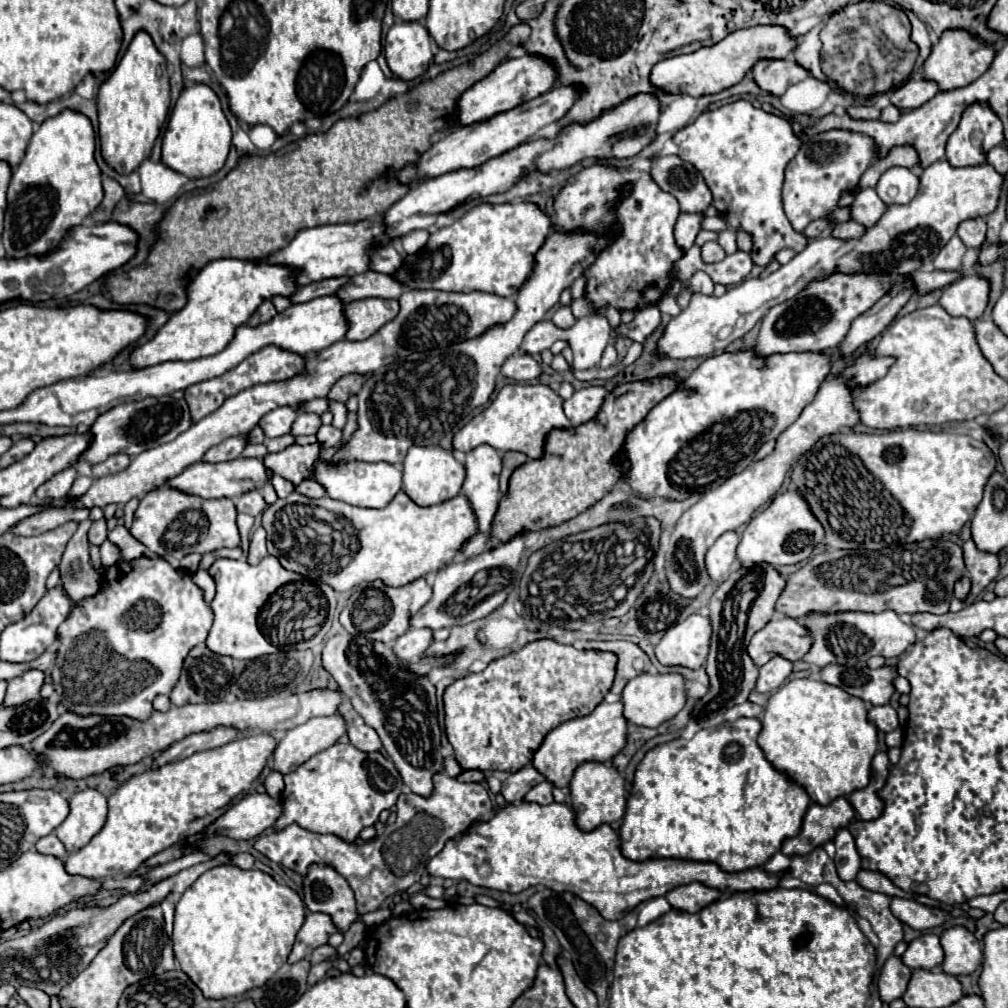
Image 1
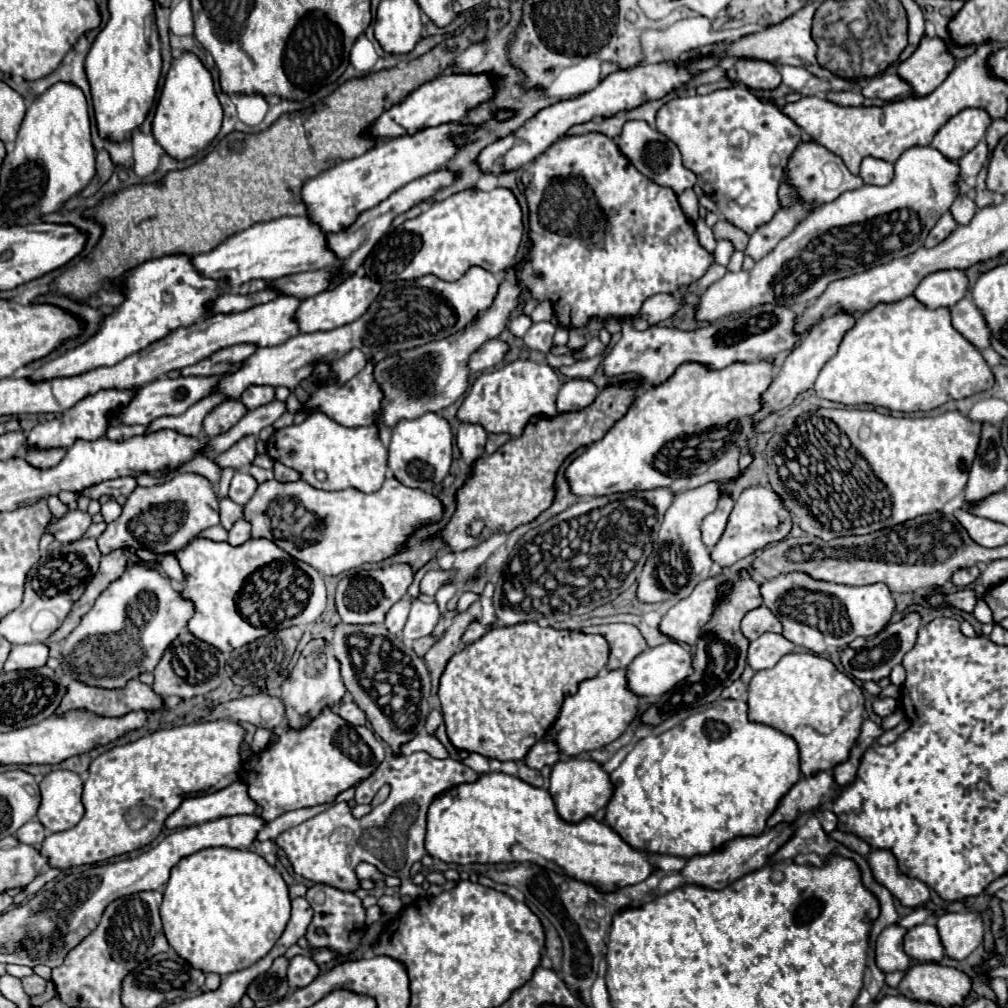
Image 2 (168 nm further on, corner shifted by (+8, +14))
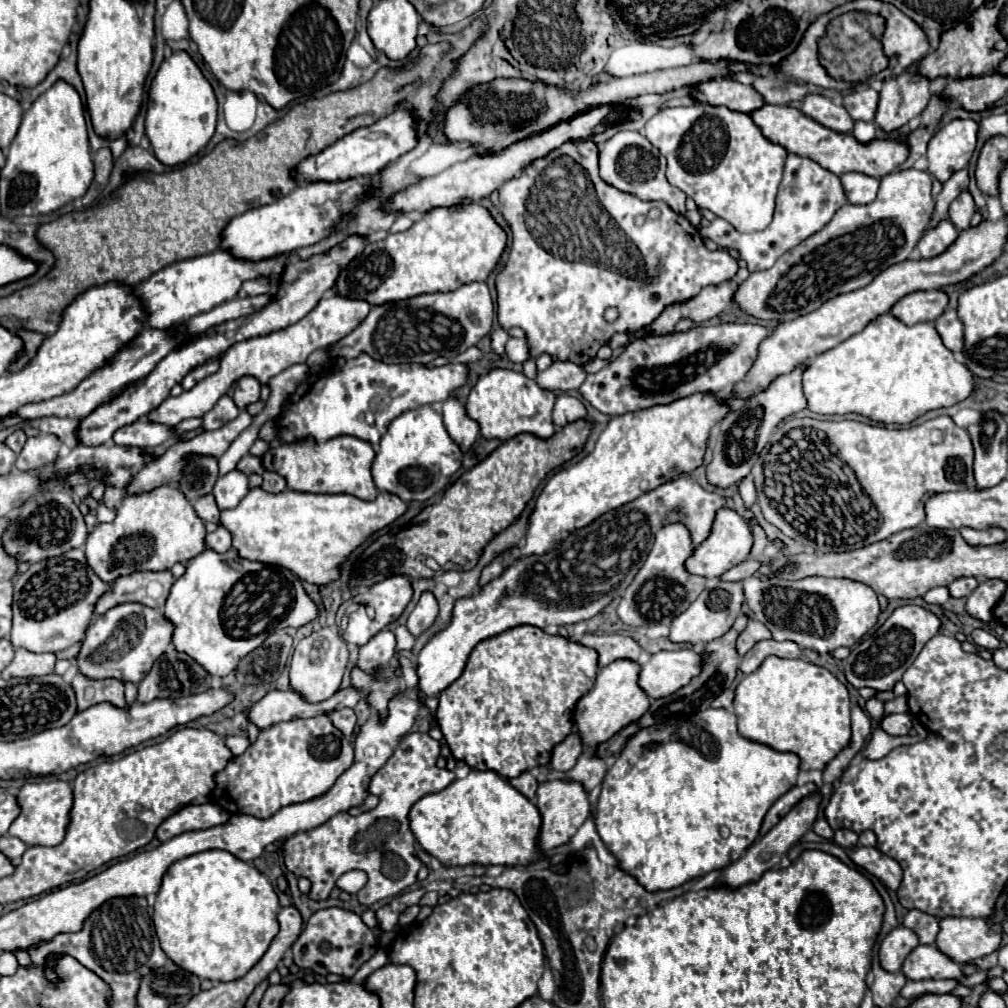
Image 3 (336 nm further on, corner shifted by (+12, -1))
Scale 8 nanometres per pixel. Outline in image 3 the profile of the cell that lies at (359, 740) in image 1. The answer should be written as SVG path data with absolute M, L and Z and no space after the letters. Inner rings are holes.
M339 709L339 711L331 711L331 721L333 725L345 735L345 737L351 737L353 731L355 731L355 713L353 709Z

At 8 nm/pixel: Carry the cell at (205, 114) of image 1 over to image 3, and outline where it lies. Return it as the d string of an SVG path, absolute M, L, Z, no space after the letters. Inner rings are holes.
M173 51L173 55L159 65L147 95L145 133L151 141L155 157L165 165L185 163L209 143L215 133L215 125L217 99L211 83L185 51Z

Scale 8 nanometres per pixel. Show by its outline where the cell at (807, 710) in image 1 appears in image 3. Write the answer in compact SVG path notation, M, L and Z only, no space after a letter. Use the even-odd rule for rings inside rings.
M769 655L759 669L751 675L745 675L735 689L733 709L737 715L739 733L755 743L763 743L773 747L775 751L791 751L799 755L801 769L823 769L843 747L847 747L851 739L851 701L847 687L825 667L807 663L803 659L779 659L777 655Z

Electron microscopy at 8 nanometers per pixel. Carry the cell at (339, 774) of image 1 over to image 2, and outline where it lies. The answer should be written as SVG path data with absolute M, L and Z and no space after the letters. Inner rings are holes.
M325 708L321 712L321 716L315 718L313 722L309 722L303 730L295 732L295 730L283 728L277 744L271 744L265 752L255 754L247 762L243 762L239 776L247 782L249 796L259 806L259 816L263 816L263 820L271 822L277 816L281 816L283 812L329 804L341 792L345 792L349 788L357 788L363 780L367 780L377 770L377 764L381 764L385 760L385 754L387 754L387 750L383 748L383 744L375 738L375 734L367 726L347 724L333 710Z

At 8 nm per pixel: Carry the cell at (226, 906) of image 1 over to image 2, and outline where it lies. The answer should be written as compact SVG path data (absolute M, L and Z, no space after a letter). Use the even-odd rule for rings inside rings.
M205 848L187 858L183 858L173 870L171 878L163 892L161 920L163 932L169 932L169 946L183 956L193 968L219 976L239 972L249 968L279 940L283 934L291 912L291 898L283 876L269 866L259 854L251 850L233 850L233 848Z

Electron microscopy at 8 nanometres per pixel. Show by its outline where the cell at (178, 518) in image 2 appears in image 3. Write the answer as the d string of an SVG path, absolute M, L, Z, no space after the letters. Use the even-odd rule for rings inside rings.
M161 485L145 493L125 495L115 509L115 519L111 523L97 523L89 531L85 557L99 579L111 585L115 579L135 571L165 571L179 561L189 561L205 551L205 533L203 521L185 495L175 485Z

